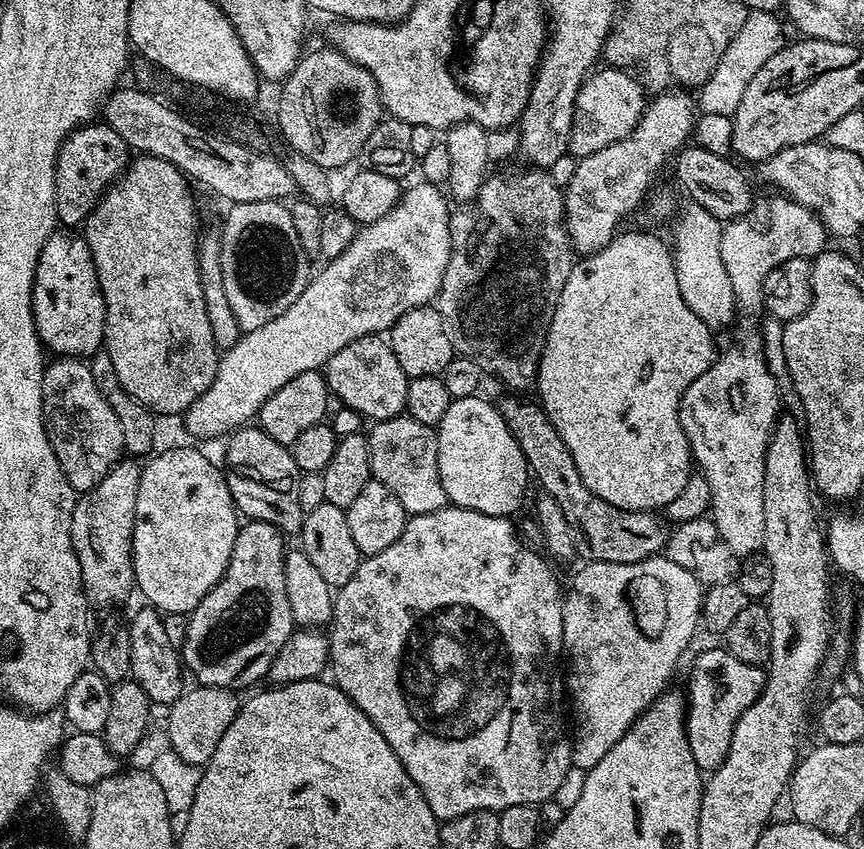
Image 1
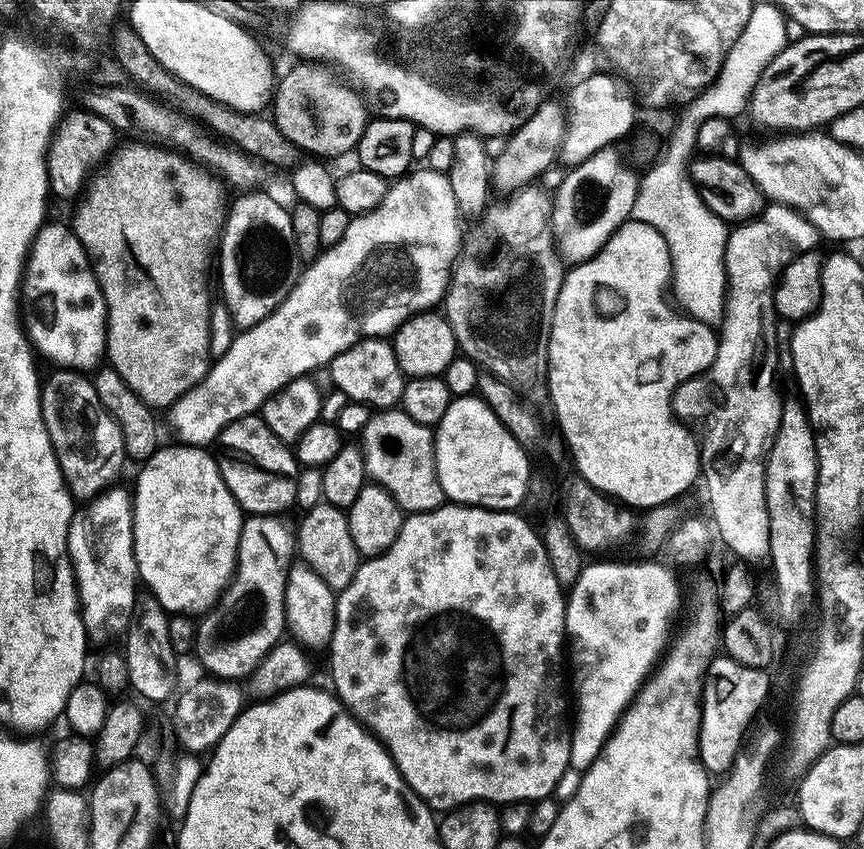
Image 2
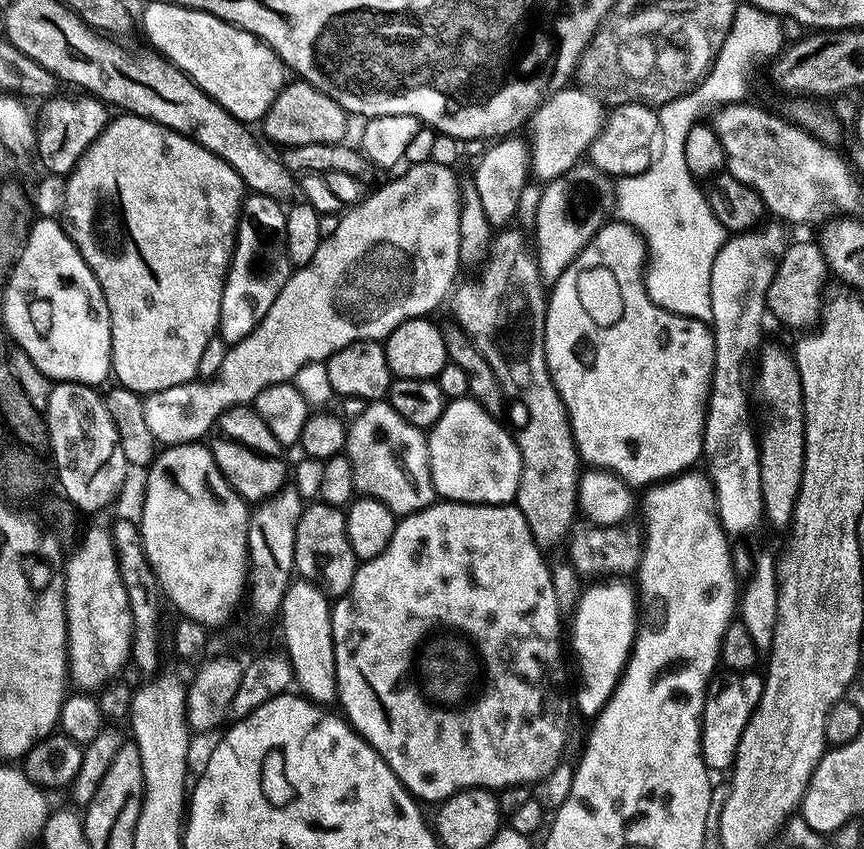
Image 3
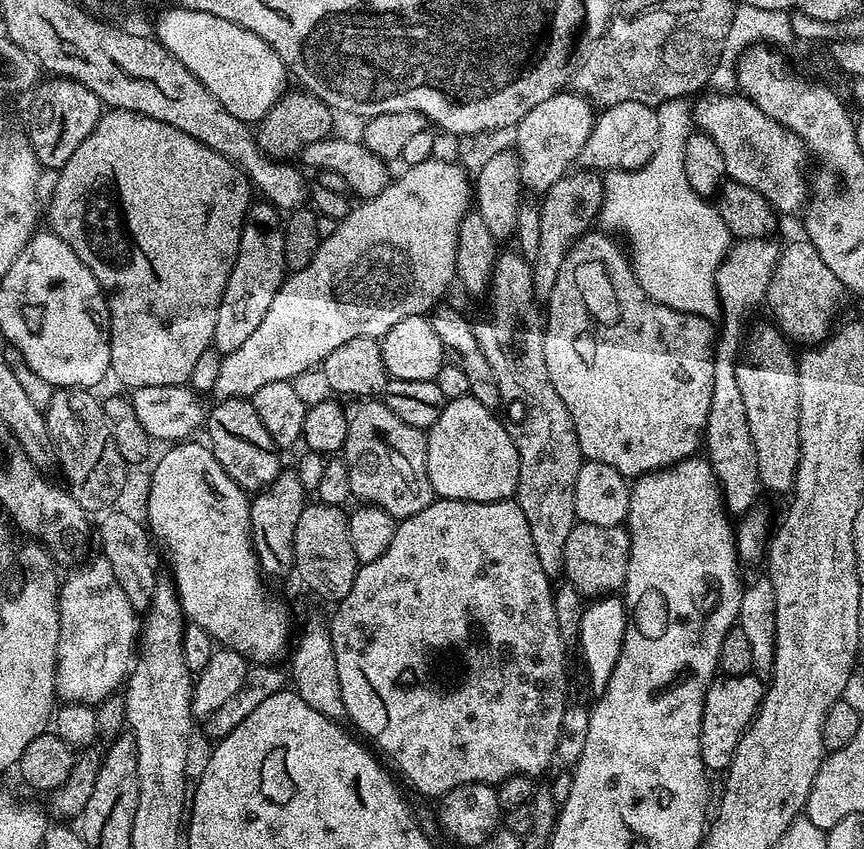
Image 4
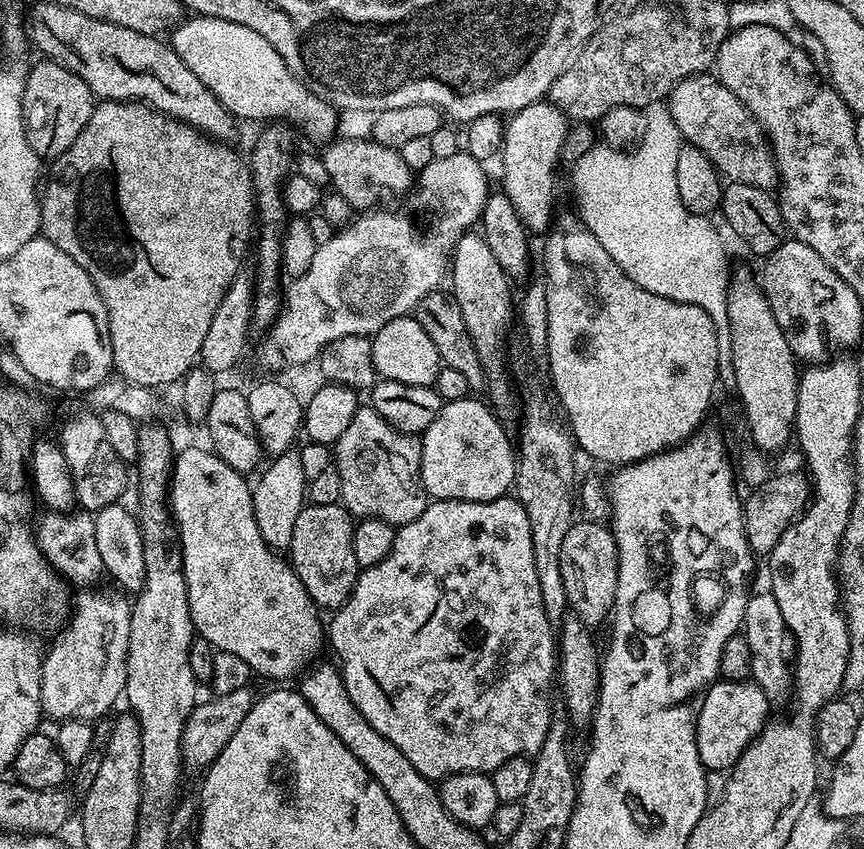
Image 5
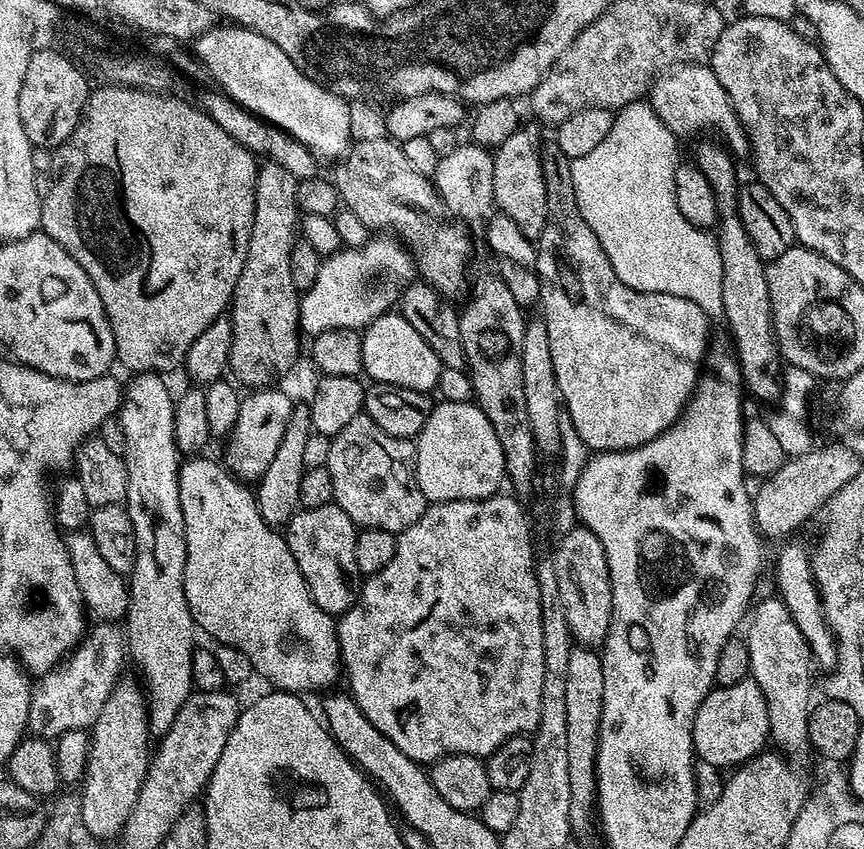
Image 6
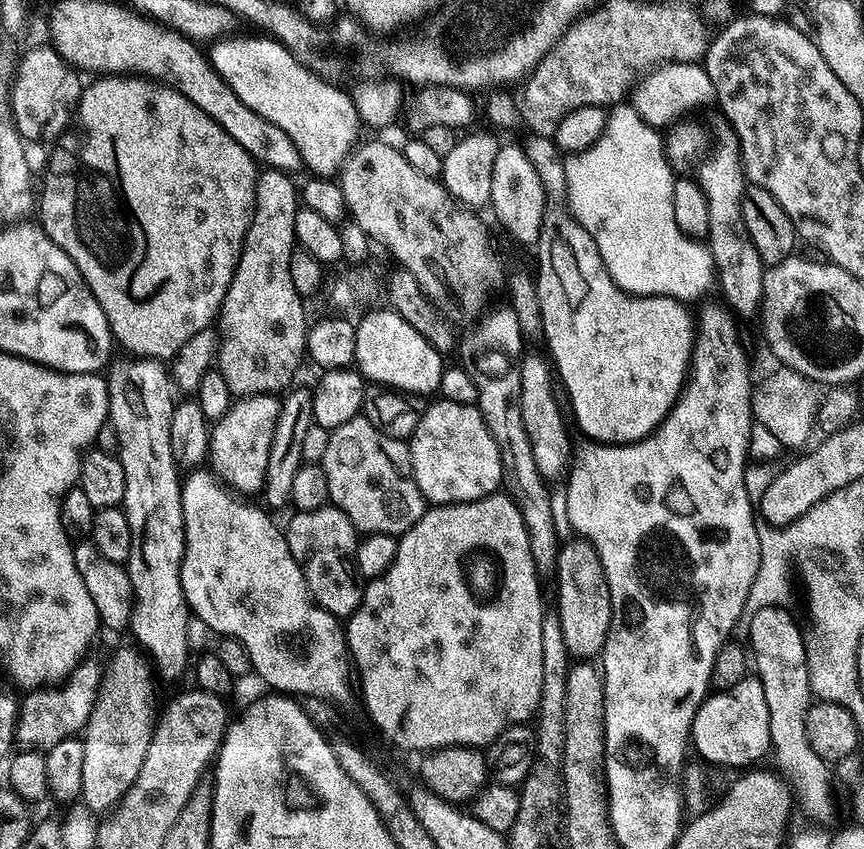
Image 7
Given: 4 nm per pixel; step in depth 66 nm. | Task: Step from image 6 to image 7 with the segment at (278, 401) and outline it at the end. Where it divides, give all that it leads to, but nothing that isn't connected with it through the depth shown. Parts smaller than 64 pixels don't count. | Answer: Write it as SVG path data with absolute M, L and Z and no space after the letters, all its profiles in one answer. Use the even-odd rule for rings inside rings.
M275 395L246 396L237 399L228 411L211 425L212 441L208 447L210 468L233 493L263 493L266 462L270 458L270 446L280 417L280 406L281 401Z

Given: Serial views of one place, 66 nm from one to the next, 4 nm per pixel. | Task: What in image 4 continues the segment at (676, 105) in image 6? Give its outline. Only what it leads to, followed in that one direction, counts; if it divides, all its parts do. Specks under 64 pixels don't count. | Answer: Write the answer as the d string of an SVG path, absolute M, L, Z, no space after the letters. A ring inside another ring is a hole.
M701 95L691 114L695 127L714 138L718 150L722 150L727 179L742 182L742 186L750 186L750 190L758 190L758 194L762 194L777 213L799 213L810 196L809 181L808 184L804 181L804 143L790 130L774 122L774 118L762 114L762 110L758 110L747 96L711 95Z

